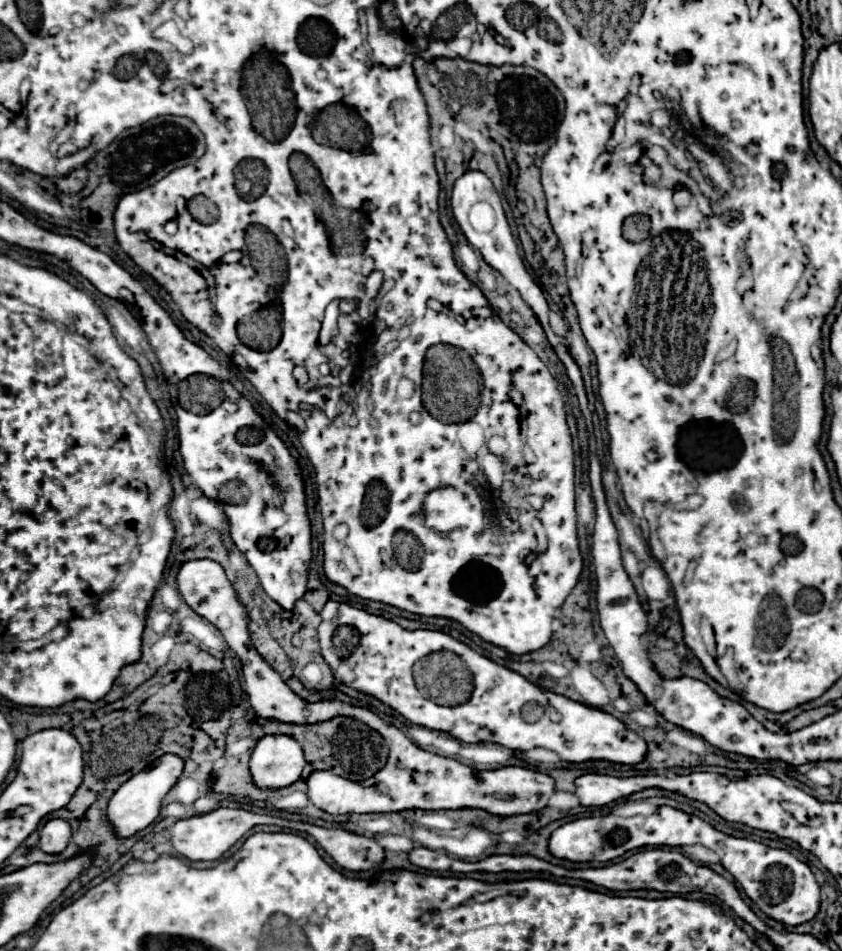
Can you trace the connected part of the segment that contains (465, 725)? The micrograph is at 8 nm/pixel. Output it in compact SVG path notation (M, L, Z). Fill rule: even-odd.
M328 601L322 611L318 641L322 657L334 675L338 673L340 665L348 665L354 671L356 677L354 681L346 683L348 687L376 697L414 725L450 733L462 743L480 743L478 731L486 729L488 733L484 733L484 741L498 743L514 751L530 751L534 747L550 749L568 763L604 759L622 765L636 765L646 759L646 741L616 717L600 709L570 701L552 691L540 689L526 681L522 675L478 655L446 633L422 629L408 631L384 617L370 615L346 603ZM340 627L348 629L348 633L342 643L334 643L334 635ZM432 651L452 651L464 659L466 667L472 671L474 684L468 703L458 707L442 707L430 703L418 693L412 681L412 665Z

